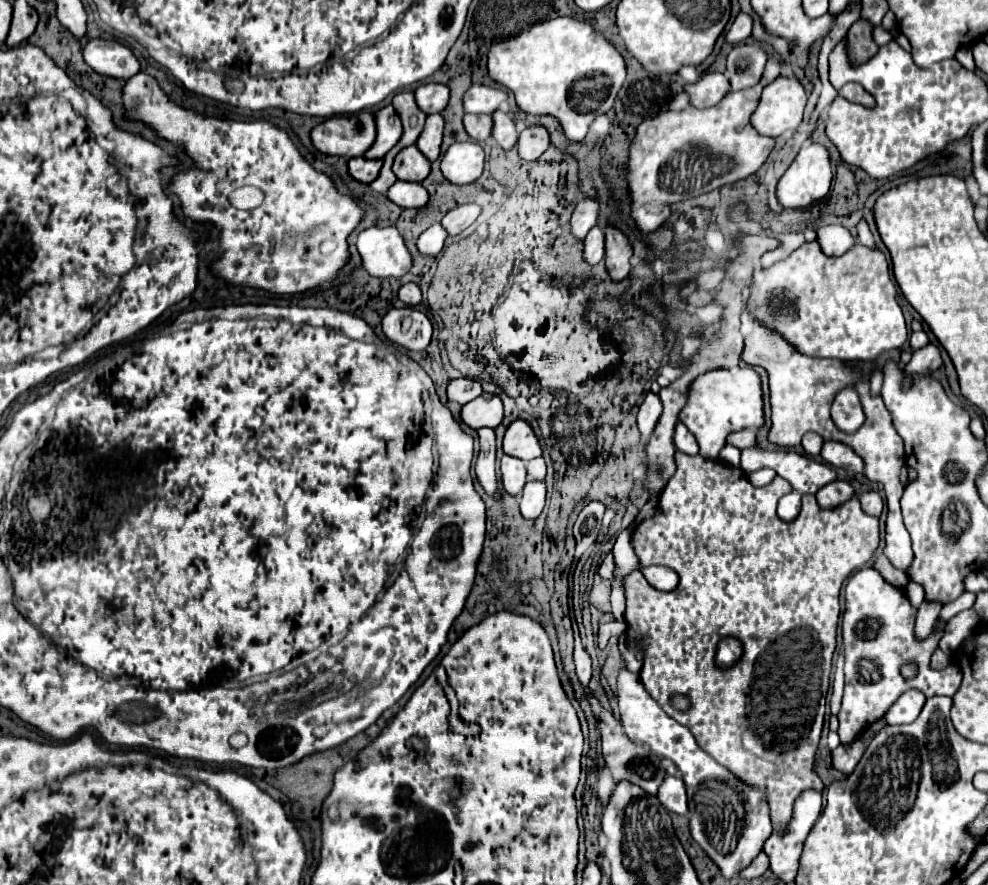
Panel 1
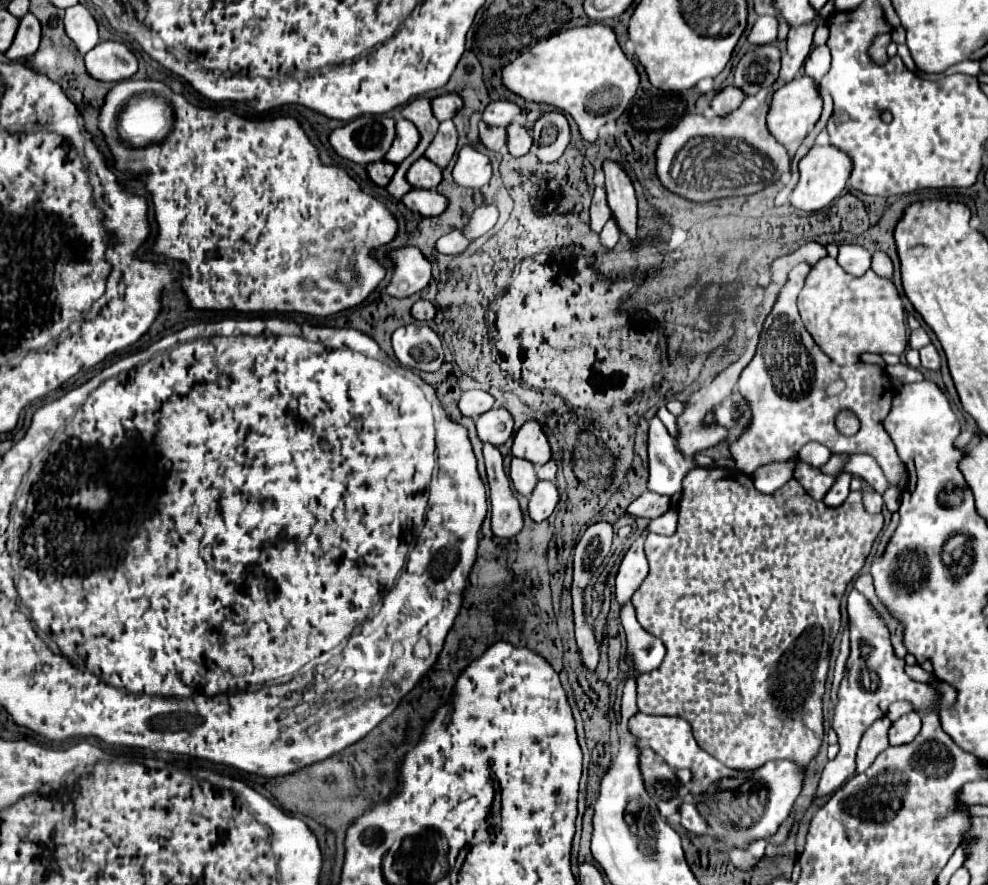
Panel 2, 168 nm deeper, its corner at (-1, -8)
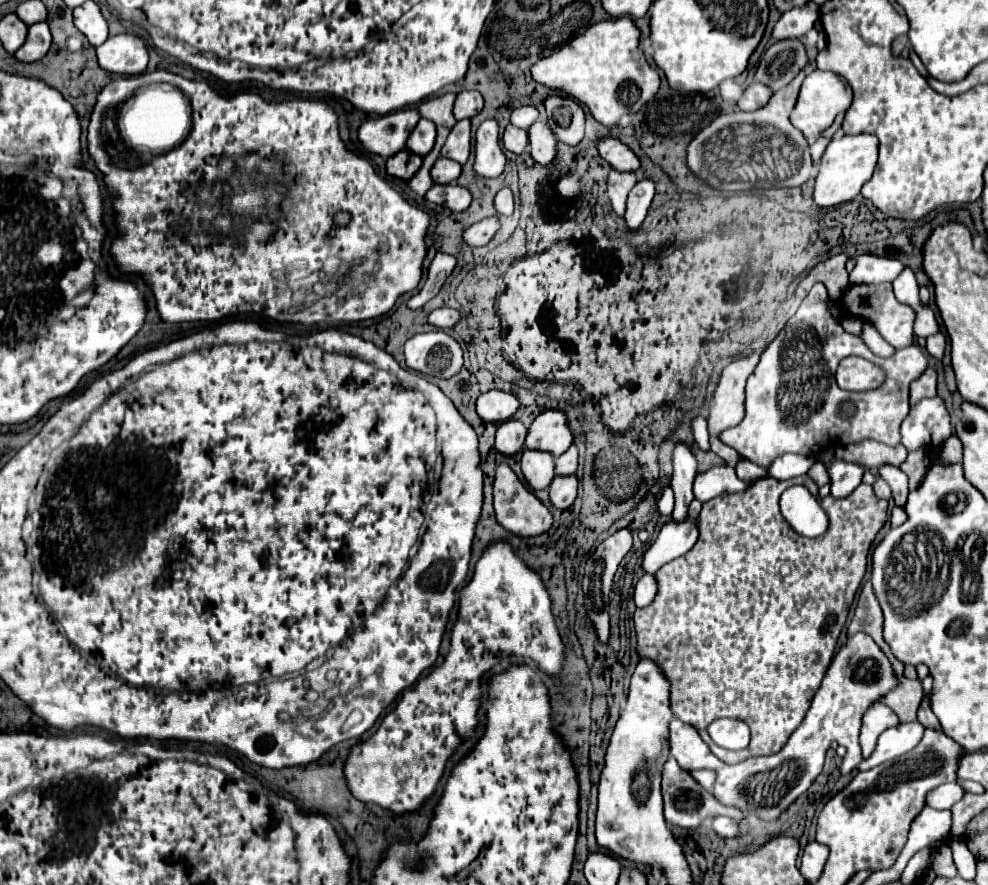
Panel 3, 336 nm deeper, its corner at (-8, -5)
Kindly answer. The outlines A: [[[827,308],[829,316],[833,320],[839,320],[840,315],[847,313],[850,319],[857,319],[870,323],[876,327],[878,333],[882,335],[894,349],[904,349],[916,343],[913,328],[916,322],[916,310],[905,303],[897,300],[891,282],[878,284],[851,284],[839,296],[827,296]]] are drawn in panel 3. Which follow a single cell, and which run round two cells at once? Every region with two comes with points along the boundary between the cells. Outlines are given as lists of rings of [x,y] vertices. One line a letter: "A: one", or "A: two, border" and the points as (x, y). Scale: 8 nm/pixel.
A: one

